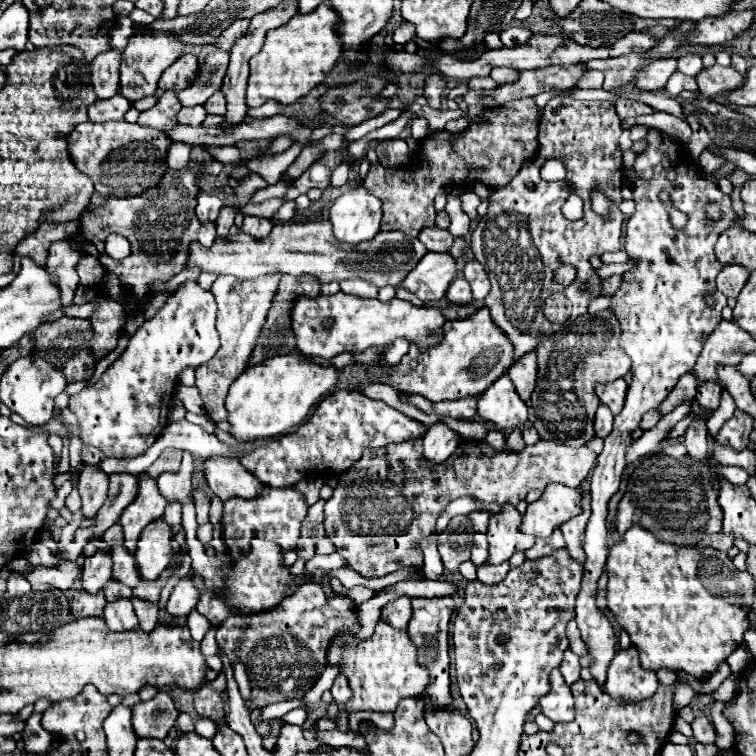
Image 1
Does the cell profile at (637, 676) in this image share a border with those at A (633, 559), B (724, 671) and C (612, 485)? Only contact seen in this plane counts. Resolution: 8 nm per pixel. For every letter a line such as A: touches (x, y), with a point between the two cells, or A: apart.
A: touches (639, 659)
B: apart
C: touches (607, 668)

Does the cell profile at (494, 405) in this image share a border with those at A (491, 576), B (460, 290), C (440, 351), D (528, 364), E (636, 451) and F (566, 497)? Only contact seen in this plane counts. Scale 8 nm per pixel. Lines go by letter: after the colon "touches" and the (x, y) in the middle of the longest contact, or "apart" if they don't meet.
A: apart
B: apart
C: touches (490, 383)
D: touches (515, 388)
E: apart
F: apart

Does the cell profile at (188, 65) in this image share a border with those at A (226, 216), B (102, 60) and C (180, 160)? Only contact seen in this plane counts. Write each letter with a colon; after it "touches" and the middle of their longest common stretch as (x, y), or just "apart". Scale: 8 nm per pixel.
A: apart
B: apart
C: apart

